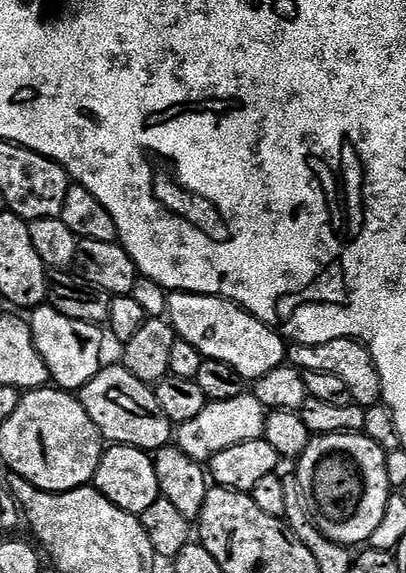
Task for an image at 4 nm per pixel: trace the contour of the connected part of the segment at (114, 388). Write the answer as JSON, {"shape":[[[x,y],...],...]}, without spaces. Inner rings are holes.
{"shape":[[[122,366],[101,367],[99,374],[80,389],[78,399],[86,414],[90,414],[101,437],[112,444],[125,444],[155,454],[160,449],[169,447],[173,439],[174,425],[166,418],[162,406],[158,406],[155,391],[134,378],[134,374],[130,374],[130,370]]]}

